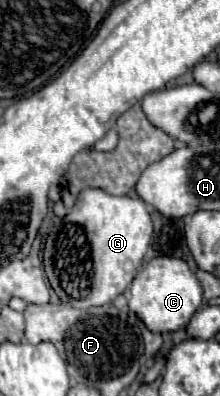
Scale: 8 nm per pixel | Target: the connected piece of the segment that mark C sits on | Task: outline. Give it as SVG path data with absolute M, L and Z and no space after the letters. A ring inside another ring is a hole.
M158 256L152 258L134 278L132 282L132 298L128 302L130 310L146 324L152 332L174 332L184 328L192 314L202 304L202 286L196 274L188 268L186 260L174 256Z

